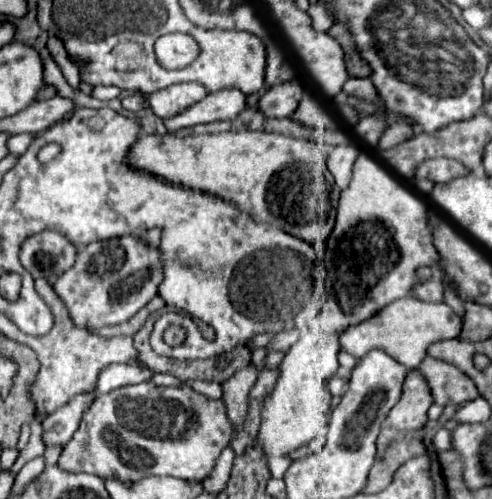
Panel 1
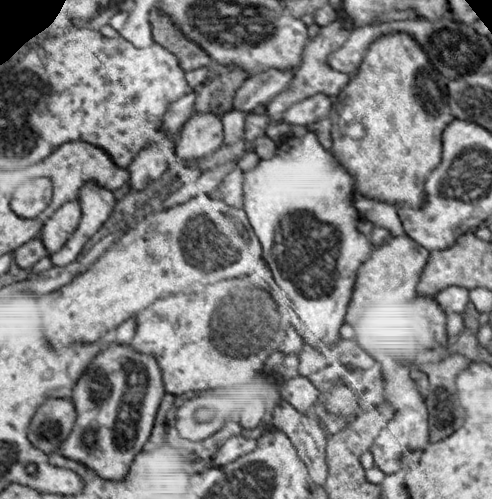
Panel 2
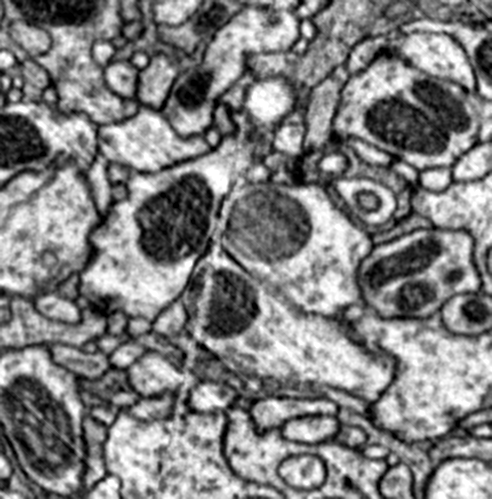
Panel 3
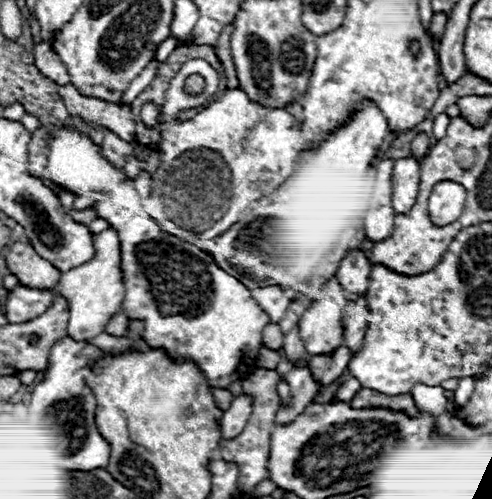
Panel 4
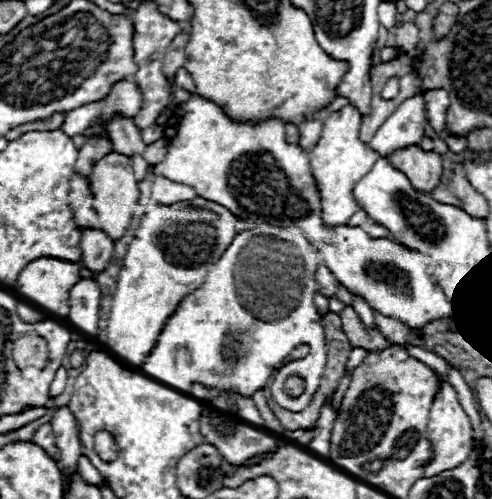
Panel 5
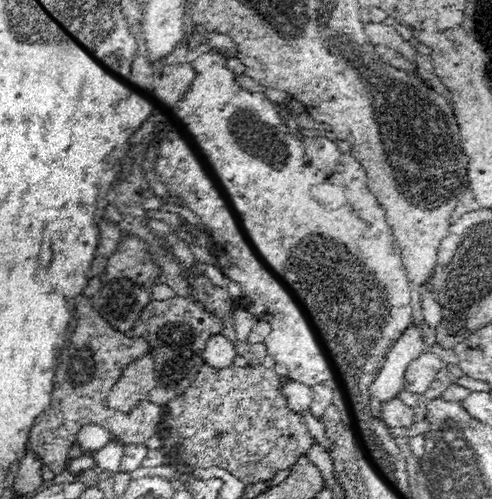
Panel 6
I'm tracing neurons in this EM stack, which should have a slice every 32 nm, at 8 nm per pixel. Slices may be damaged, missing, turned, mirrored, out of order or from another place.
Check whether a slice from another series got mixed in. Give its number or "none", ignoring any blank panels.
6

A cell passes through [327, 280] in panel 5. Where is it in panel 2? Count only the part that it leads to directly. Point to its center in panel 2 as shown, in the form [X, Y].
[294, 344]

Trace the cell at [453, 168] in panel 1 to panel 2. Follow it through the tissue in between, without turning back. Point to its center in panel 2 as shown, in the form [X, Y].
[316, 107]

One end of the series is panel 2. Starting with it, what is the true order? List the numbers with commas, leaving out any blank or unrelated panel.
2, 3, 4, 1, 5

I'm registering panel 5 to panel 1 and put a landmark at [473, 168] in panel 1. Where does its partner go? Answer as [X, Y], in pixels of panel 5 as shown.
[179, 31]

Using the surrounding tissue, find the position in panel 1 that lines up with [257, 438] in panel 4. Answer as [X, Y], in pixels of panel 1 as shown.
[447, 140]

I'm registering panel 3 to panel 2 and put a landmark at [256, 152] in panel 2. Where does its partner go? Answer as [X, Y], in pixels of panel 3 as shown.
[126, 323]

